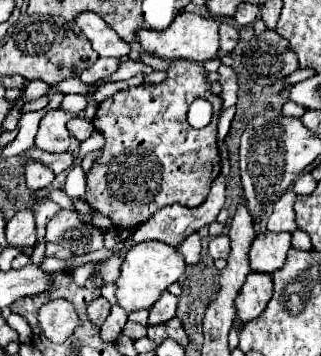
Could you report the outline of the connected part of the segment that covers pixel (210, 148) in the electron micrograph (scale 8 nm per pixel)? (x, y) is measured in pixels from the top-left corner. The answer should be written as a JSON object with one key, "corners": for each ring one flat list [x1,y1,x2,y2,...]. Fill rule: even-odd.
{"corners":[[184,59,170,63,166,81,158,85,128,87,102,101,92,119,92,125,106,139,106,143,102,147,102,155,86,173,86,201,96,211,110,217,116,229,134,229,148,221,164,205,182,203,186,207,198,207,206,199,212,181,220,173,220,153,216,145,216,125,220,111,222,101,218,95,210,93,210,83,204,75,202,63],[196,97,208,99,214,109,212,121,204,129,194,129,186,121,188,107]]}

